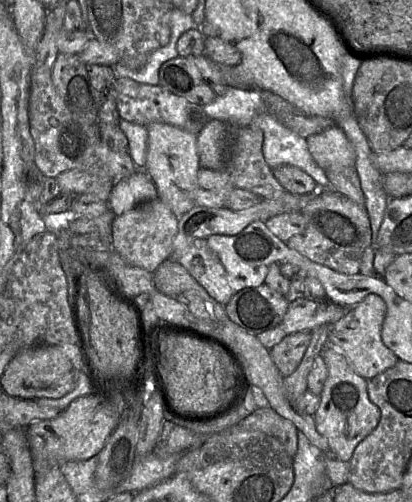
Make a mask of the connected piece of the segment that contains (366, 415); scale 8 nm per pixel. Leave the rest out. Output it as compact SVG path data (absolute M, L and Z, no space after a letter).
M327 345L321 354L328 370L328 376L319 397L319 407L313 416L315 426L328 441L329 452L341 461L350 462L358 444L377 427L380 412L369 400L367 380L352 369L340 352Z

